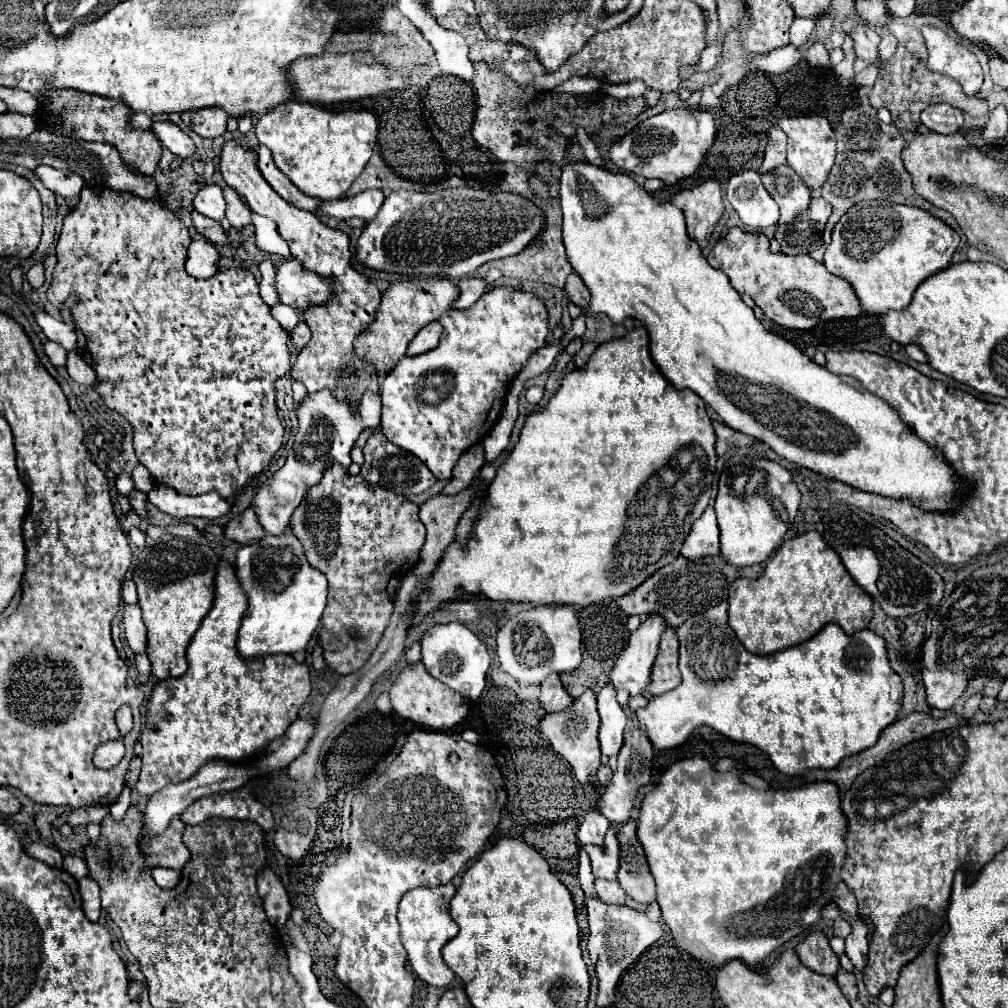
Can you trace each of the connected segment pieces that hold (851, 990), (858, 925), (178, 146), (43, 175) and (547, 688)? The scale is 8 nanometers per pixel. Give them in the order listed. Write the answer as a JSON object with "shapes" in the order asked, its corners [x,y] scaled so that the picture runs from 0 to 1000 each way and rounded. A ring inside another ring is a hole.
{"shapes":[[[[833,960],[833,964],[829,966],[829,974],[831,974],[831,978],[833,978],[835,986],[837,986],[843,994],[847,994],[847,992],[851,990],[849,970],[847,970],[847,966],[845,966],[845,964],[839,964],[839,962],[835,962],[835,960]]],[[[835,905],[835,911],[845,919],[843,927],[839,929],[839,946],[843,950],[843,954],[847,956],[847,960],[855,962],[859,956],[859,946],[861,946],[861,919],[855,915],[855,911],[845,911],[839,909],[839,905]]],[[[153,121],[151,131],[161,141],[161,145],[167,147],[177,157],[188,157],[194,151],[188,135],[179,125],[175,125],[171,121]]],[[[40,165],[34,169],[34,173],[42,179],[42,183],[50,190],[54,190],[56,194],[62,194],[62,196],[73,196],[83,187],[83,179],[79,175],[75,175],[73,171],[67,171],[67,169],[56,169],[52,165]]],[[[546,669],[538,679],[536,679],[536,698],[540,700],[542,706],[556,706],[558,702],[567,700],[565,688],[560,685],[554,669]]]]}

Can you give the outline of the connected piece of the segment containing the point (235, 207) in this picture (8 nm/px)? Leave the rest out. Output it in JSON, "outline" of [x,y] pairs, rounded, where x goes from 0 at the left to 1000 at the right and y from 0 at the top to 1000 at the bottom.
{"outline":[[[228,185],[222,187],[222,198],[224,198],[224,216],[230,226],[240,228],[250,220],[250,210],[246,208],[246,204],[240,202],[238,194]]]}

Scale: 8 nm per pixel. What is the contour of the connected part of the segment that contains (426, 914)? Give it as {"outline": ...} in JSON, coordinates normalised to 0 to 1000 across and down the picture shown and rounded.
{"outline":[[[440,877],[433,881],[413,881],[401,887],[395,899],[395,915],[397,915],[397,931],[401,942],[405,944],[405,952],[409,962],[425,976],[433,980],[444,980],[450,972],[450,964],[438,954],[437,940],[454,927],[454,917],[446,911],[444,897],[452,887],[450,877]]]}

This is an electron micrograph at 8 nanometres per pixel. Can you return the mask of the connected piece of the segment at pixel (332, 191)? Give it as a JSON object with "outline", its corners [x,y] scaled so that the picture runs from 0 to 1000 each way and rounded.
{"outline":[[[288,99],[264,111],[252,125],[258,143],[266,145],[276,169],[304,194],[337,196],[359,173],[373,145],[375,121],[365,109],[329,111],[302,99]]]}

